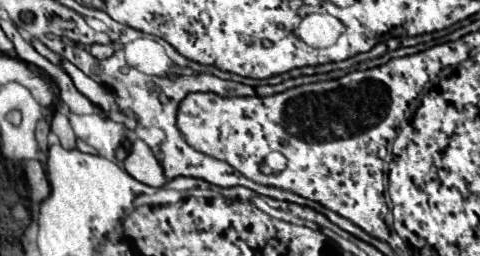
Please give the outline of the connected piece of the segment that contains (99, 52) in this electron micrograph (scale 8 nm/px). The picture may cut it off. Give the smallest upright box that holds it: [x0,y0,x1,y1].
[91,44,115,60]

